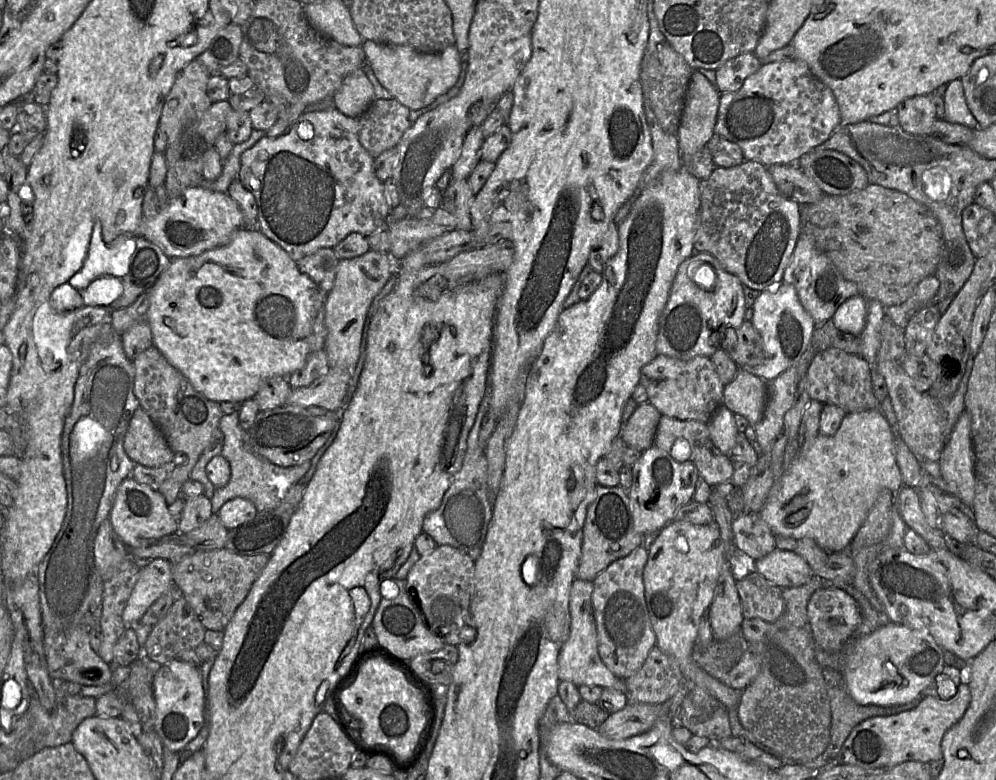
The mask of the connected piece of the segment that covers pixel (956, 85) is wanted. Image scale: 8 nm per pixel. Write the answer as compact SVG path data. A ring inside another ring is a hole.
M956 79L948 84L944 95L945 121L977 129L978 122L966 103L961 80Z

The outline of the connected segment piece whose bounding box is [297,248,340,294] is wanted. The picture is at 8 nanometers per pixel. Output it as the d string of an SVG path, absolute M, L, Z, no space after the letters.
M321 248L297 261L297 266L328 294L334 286L339 261L333 248Z

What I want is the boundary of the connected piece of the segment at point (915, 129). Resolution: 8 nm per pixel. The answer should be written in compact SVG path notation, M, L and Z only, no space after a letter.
M927 95L905 99L896 107L899 127L911 135L925 135L937 119L935 106Z

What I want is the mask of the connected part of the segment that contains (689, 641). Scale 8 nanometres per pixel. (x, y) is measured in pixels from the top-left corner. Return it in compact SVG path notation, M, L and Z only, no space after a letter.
M672 521L666 525L648 545L648 559L643 571L645 601L652 629L656 635L656 646L678 661L684 679L691 686L698 686L713 695L726 709L739 707L741 692L709 675L693 659L693 650L702 620L707 616L713 600L718 579L727 562L724 542L718 526L694 525L688 522Z

